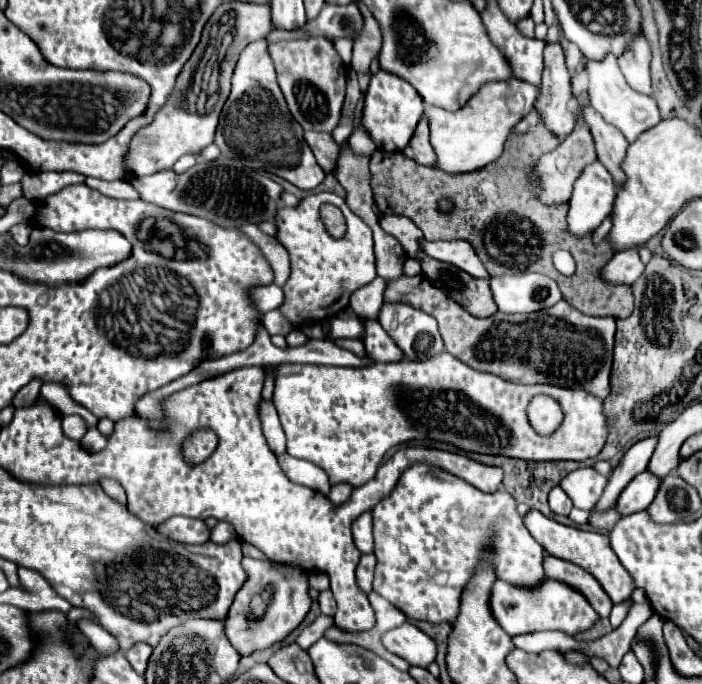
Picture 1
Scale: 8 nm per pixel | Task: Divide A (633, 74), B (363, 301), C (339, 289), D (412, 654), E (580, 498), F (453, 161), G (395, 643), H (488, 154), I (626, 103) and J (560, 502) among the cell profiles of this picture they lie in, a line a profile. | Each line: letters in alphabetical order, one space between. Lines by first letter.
A
B
C
D G
E
F H
I
J

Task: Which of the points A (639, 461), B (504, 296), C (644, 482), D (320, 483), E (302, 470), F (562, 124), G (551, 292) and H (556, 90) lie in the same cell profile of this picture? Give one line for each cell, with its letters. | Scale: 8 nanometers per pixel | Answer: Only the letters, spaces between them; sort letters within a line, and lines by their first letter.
A
B G
C
D E
F H

